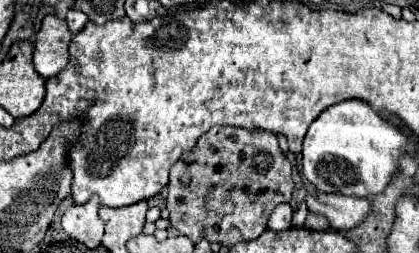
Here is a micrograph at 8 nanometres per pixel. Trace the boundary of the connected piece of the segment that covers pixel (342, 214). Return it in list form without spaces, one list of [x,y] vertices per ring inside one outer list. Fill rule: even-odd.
[[[308,194],[306,206],[308,212],[326,216],[330,226],[338,232],[348,232],[360,226],[372,212],[370,202],[364,198],[348,198],[334,194]]]

